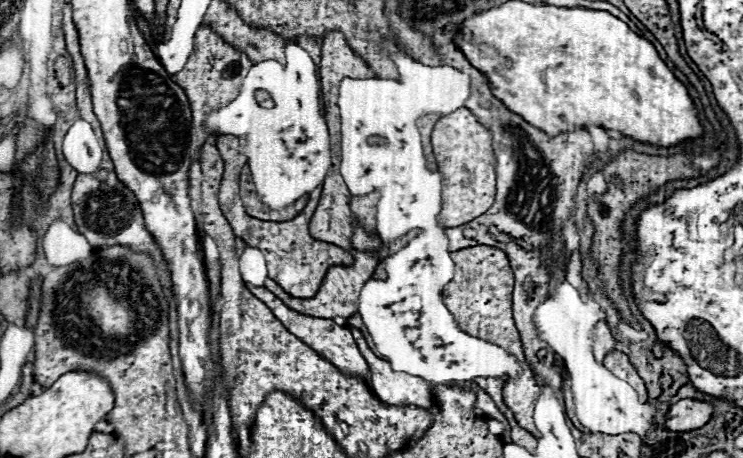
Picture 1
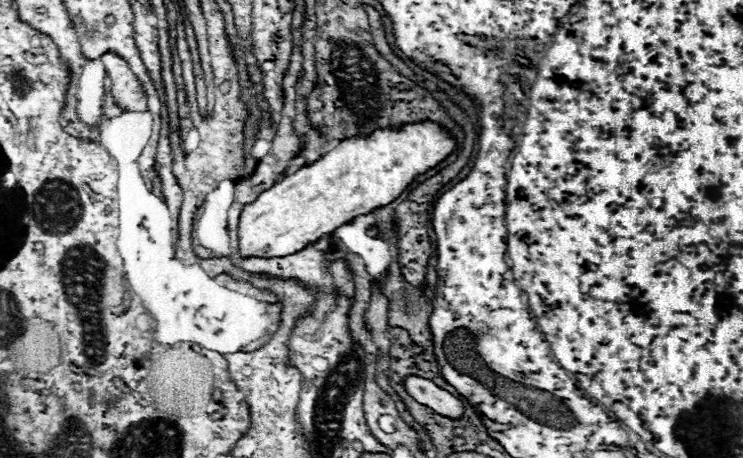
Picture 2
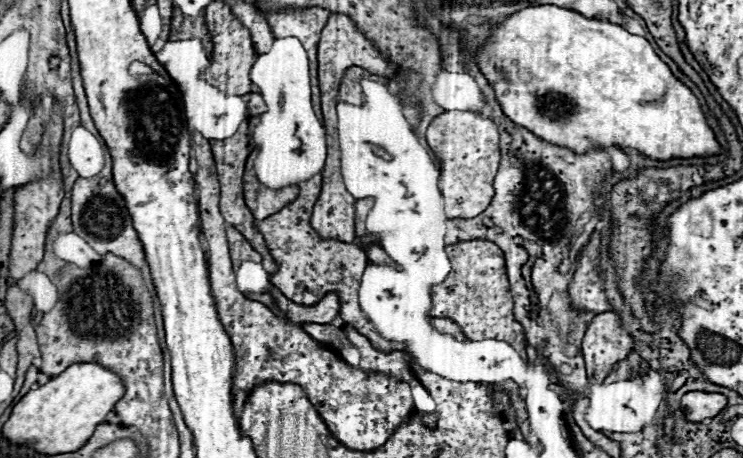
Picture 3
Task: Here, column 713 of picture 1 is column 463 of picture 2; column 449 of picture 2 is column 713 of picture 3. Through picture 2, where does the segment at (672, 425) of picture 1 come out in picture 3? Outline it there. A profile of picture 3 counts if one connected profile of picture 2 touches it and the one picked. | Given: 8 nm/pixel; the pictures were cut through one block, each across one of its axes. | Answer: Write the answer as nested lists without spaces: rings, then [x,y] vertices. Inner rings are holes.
[[[688,392],[682,398],[682,408],[686,420],[702,422],[704,418],[714,418],[726,406],[726,396],[718,392]]]

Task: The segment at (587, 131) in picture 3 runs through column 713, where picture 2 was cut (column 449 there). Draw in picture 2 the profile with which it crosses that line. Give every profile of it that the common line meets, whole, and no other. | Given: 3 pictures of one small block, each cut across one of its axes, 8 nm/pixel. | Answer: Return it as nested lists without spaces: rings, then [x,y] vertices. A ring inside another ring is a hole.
[[[422,120],[412,124],[402,124],[398,128],[378,128],[368,136],[354,136],[342,140],[334,150],[324,154],[320,160],[298,168],[294,174],[276,182],[270,190],[262,192],[252,204],[246,204],[238,222],[238,244],[240,256],[288,256],[300,252],[306,244],[332,234],[336,228],[344,226],[356,216],[364,216],[374,208],[386,206],[396,200],[416,176],[440,164],[456,148],[456,138],[438,122]]]

